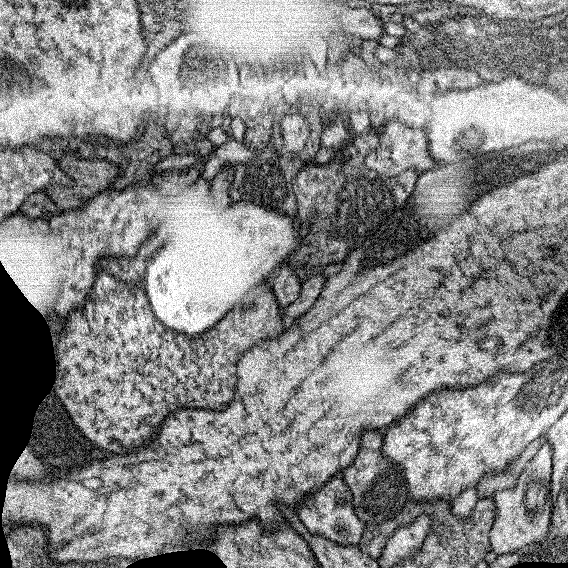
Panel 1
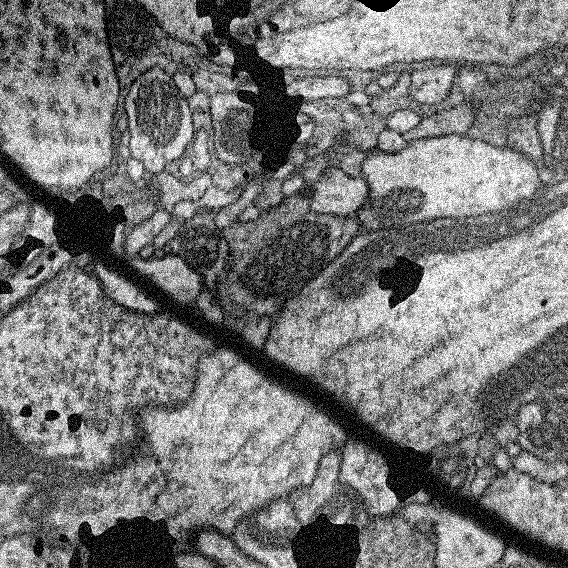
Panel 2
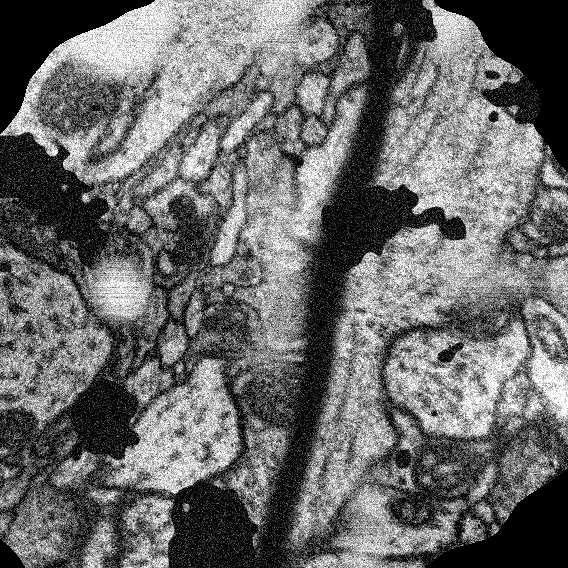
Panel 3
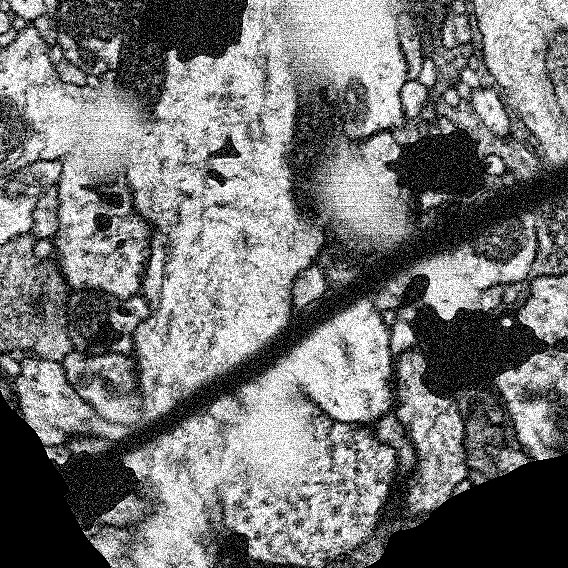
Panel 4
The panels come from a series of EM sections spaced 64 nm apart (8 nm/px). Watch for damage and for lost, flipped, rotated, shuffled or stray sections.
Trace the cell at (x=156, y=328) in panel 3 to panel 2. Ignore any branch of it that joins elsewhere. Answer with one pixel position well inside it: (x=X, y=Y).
(x=139, y=212)

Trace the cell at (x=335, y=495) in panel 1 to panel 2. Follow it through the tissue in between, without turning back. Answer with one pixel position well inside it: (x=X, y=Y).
(x=274, y=536)

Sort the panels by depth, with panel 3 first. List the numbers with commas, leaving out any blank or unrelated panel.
3, 2, 4, 1

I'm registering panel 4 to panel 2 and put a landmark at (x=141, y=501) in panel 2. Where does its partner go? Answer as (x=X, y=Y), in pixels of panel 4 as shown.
(x=173, y=450)

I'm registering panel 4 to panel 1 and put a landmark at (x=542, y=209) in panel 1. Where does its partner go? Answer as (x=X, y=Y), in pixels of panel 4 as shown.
(x=249, y=55)

